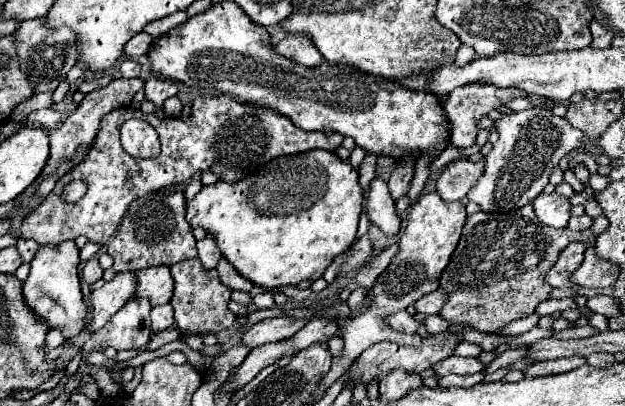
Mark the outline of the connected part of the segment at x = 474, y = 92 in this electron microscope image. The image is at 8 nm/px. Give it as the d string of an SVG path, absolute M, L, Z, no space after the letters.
M465 85L465 89L453 89L443 105L453 127L451 143L457 147L475 145L479 121L493 109L505 107L505 103L517 95L517 89L493 89L493 85Z

